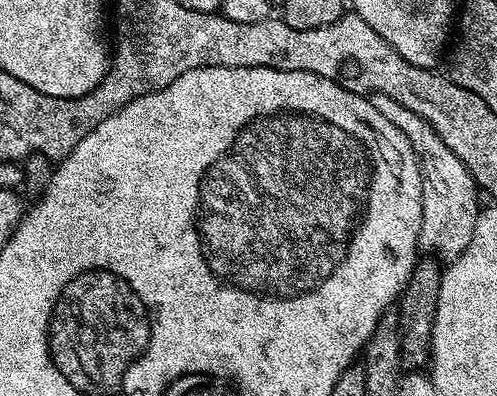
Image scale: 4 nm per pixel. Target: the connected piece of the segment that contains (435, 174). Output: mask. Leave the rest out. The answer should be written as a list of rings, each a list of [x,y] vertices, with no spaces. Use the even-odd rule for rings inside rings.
[[[382,93],[372,94],[371,103],[375,111],[391,119],[391,123],[395,123],[395,127],[399,127],[403,135],[407,135],[417,156],[417,162],[421,168],[421,202],[423,203],[421,241],[425,243],[427,241],[458,241],[458,243],[469,241],[471,235],[475,235],[475,223],[479,212],[479,204],[477,205],[479,186],[471,171],[463,163],[463,159],[459,159],[459,155],[455,155],[455,151],[451,151],[451,147],[447,147],[447,143],[439,139],[439,135],[433,130],[431,123],[427,123],[427,119],[415,115],[415,111],[407,111],[403,103]]]

